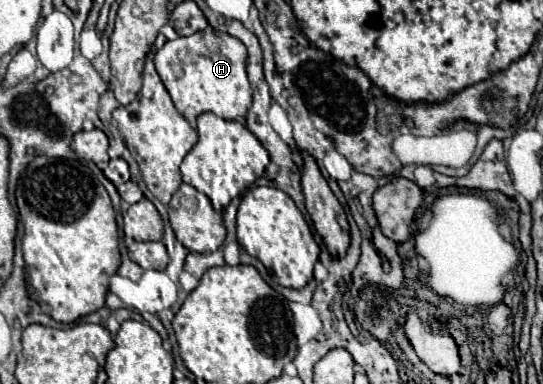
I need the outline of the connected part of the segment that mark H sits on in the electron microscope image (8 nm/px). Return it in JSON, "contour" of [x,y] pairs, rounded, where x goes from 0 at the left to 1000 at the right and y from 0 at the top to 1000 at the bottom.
{"contour":[[[379,70],[350,96],[306,107],[306,117],[291,128],[284,169],[328,294],[346,315],[357,315],[372,294],[438,315],[453,305],[464,273],[464,232],[453,201],[453,122],[420,86]]]}

